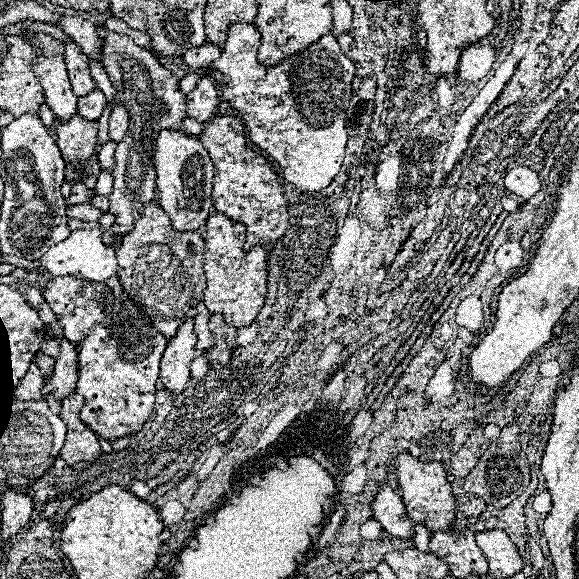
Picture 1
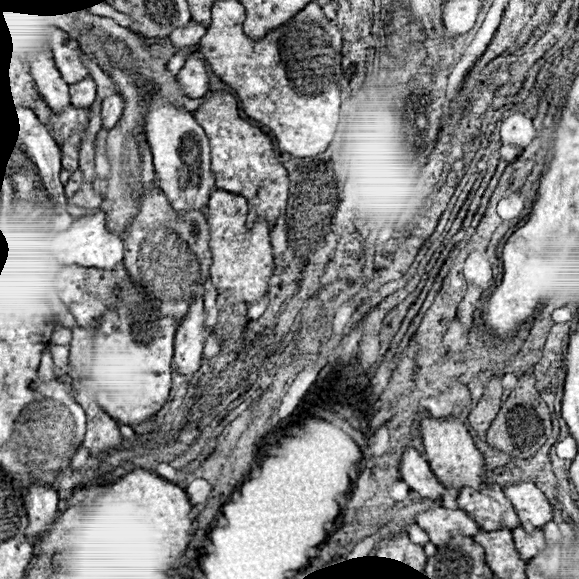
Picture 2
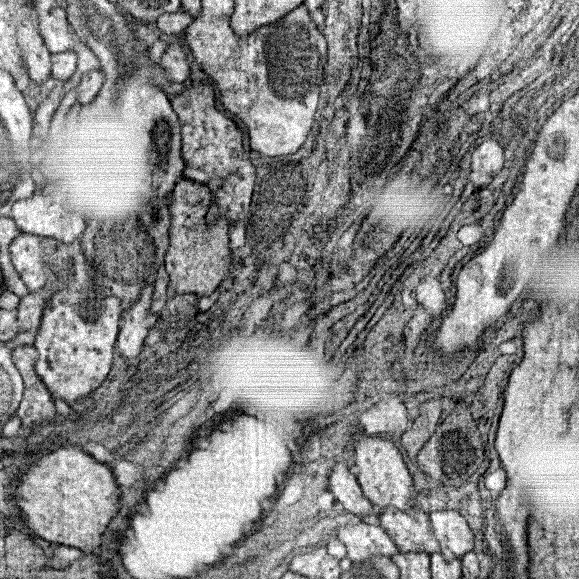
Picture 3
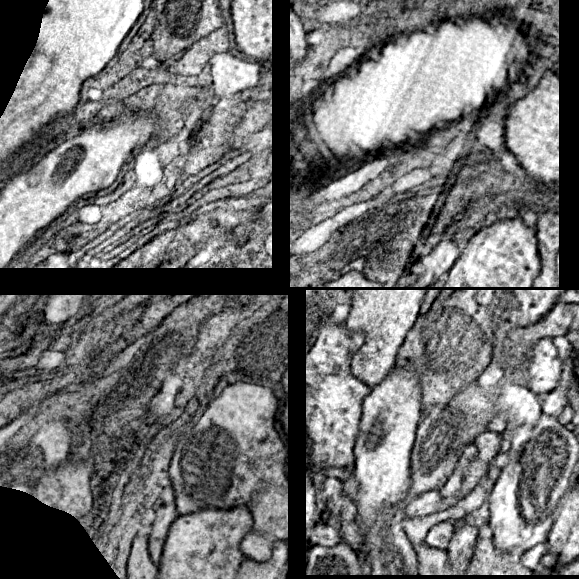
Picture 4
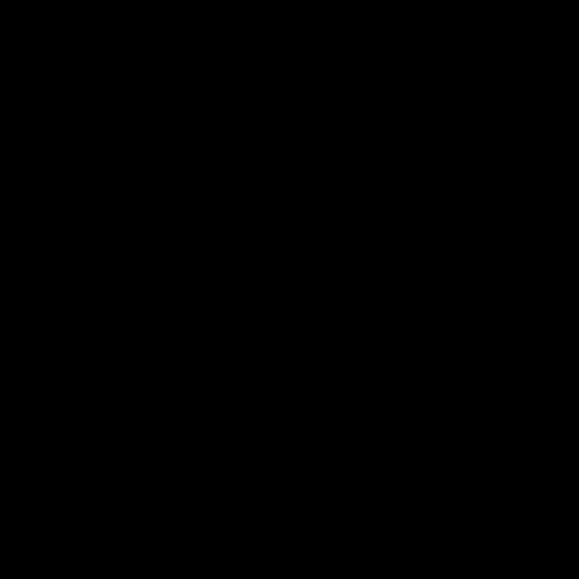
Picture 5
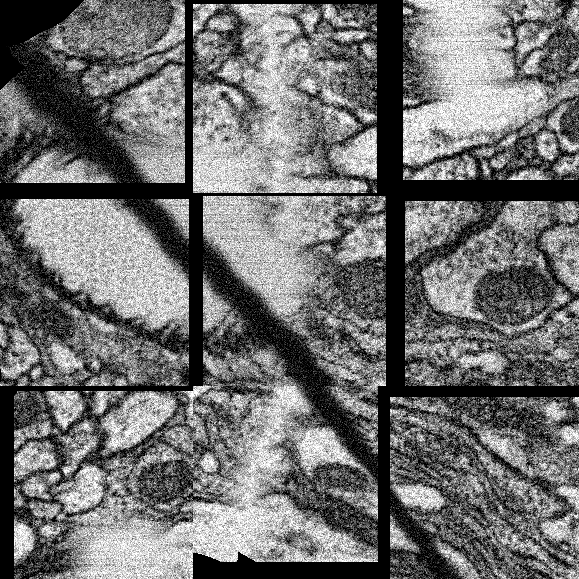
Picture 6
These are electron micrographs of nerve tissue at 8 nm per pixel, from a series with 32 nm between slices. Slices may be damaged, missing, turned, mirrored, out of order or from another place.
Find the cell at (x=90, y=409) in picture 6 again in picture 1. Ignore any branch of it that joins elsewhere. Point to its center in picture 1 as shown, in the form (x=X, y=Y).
(x=389, y=510)

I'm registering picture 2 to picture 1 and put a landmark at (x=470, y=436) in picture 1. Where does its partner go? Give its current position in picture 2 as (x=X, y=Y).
(x=488, y=388)

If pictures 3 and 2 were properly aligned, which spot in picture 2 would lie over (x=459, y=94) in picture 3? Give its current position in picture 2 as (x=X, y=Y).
(x=479, y=70)

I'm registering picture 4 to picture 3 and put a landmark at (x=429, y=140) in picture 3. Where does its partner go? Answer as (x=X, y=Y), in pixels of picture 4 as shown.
(x=108, y=343)

